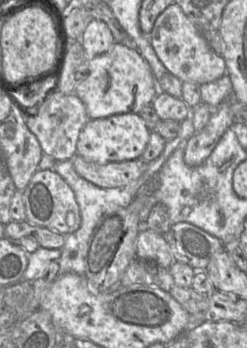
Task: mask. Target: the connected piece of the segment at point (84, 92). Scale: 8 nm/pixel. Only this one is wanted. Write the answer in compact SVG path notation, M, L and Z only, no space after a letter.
M114 43L101 55L86 59L80 67L80 81L74 91L84 103L89 119L124 113L139 114L145 106L152 105L159 93L163 92L157 86L152 69L140 51L119 43Z

